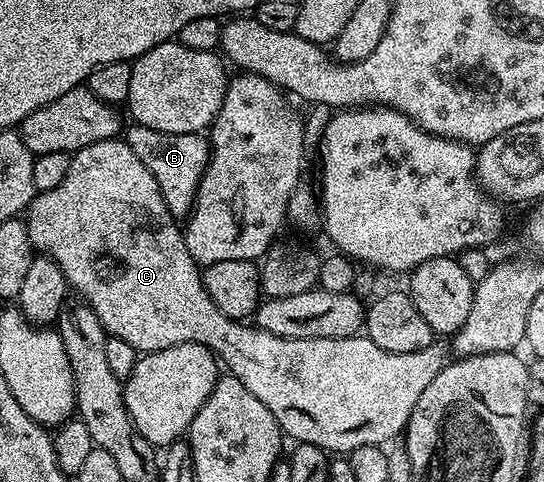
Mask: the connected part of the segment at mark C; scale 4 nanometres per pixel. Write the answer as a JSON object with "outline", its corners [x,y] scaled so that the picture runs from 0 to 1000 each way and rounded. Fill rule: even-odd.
{"outline":[[[221,284],[182,290],[160,307],[140,313],[131,326],[131,349],[123,349],[123,365],[110,378],[108,390],[94,390],[94,398],[68,402],[53,421],[42,459],[53,477],[53,496],[63,521],[74,523],[81,533],[101,539],[108,548],[121,587],[132,600],[136,593],[149,608],[143,612],[175,647],[175,656],[182,656],[199,699],[233,705],[233,714],[241,714],[241,722],[248,722],[254,730],[298,726],[338,710],[364,710],[382,718],[410,753],[412,766],[436,782],[487,840],[491,855],[498,855],[498,863],[506,863],[517,898],[526,911],[540,909],[537,913],[540,919],[585,925],[588,934],[612,946],[638,946],[653,929],[699,925],[704,913],[732,907],[752,878],[752,865],[763,838],[770,838],[770,822],[778,822],[778,805],[785,805],[785,797],[792,797],[792,788],[800,788],[800,780],[807,780],[807,772],[829,743],[827,720],[824,716],[809,718],[809,707],[803,705],[770,730],[728,734],[697,722],[697,714],[689,714],[676,697],[522,701],[520,697],[506,697],[489,685],[476,685],[471,674],[452,672],[449,666],[421,660],[410,647],[403,647],[403,639],[395,639],[388,614],[381,614],[381,598],[369,579],[371,554],[351,531],[351,523],[344,523],[340,488],[327,454],[318,452],[307,423],[300,423],[300,398],[292,398],[292,382],[285,382],[285,365],[278,365],[278,357],[270,357],[270,340],[263,340],[263,332],[256,332],[256,324],[248,324],[248,315],[241,315],[237,301]]]}

